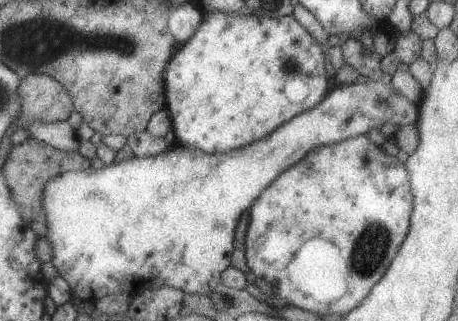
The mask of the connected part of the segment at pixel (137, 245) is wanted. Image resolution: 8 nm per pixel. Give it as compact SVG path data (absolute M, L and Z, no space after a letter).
M362 79L354 84L336 85L332 84L329 91L323 96L323 99L312 107L311 109L302 111L294 115L289 121L282 123L276 127L269 135L256 139L249 143L249 145L237 148L236 150L224 151L221 153L212 153L201 151L199 148L192 148L185 144L177 143L175 146L170 147L165 153L149 156L139 157L122 161L113 161L110 164L103 166L100 169L91 169L89 171L70 171L64 174L53 176L44 187L44 194L42 195L43 209L46 211L46 218L48 221L48 234L46 235L52 247L51 262L57 269L59 275L63 276L69 283L76 298L85 299L85 301L95 302L105 296L121 295L132 293L150 292L166 286L171 286L180 289L184 294L199 294L208 296L221 285L223 271L231 265L231 257L234 253L234 239L239 219L239 213L247 211L249 205L259 197L259 193L273 181L281 172L284 172L289 166L297 163L300 159L305 157L308 151L313 148L331 145L338 141L352 138L359 134L365 134L373 128L379 128L384 123L394 123L398 127L415 124L418 120L418 107L413 105L410 101L400 96L389 83L379 80Z

